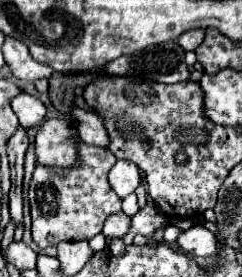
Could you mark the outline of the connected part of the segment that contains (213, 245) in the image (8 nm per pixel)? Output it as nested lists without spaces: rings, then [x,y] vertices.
[[[195,225],[183,231],[175,243],[183,253],[191,257],[211,257],[219,249],[215,235],[209,229],[205,229],[203,225]]]

